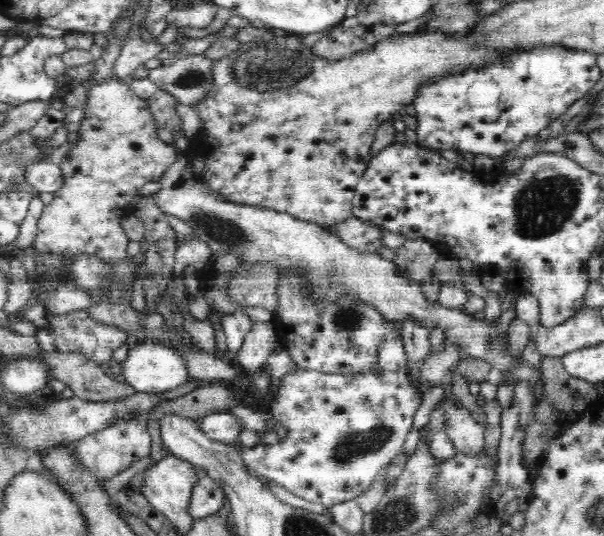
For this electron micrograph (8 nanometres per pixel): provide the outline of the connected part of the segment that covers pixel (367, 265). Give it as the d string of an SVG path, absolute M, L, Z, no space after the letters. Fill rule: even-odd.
M179 158L173 165L167 168L167 171L159 177L157 182L161 187L157 193L151 196L155 200L157 207L166 214L178 217L190 224L194 229L195 235L201 241L205 241L211 248L211 253L222 254L227 252L228 255L233 255L238 259L245 261L245 267L253 267L255 264L275 264L279 266L280 278L285 278L287 273L296 273L299 278L299 289L297 293L301 292L304 301L307 298L307 304L317 306L319 304L337 304L338 301L345 300L348 296L353 302L365 304L376 309L376 312L389 323L401 322L405 319L415 320L417 324L427 328L429 331L439 328L443 333L443 338L449 342L453 342L455 346L459 346L463 350L466 358L478 358L485 361L491 367L495 367L500 373L510 373L511 379L514 383L521 383L526 381L531 389L539 383L541 374L537 369L528 365L523 360L515 358L515 355L504 349L504 344L508 342L507 330L510 327L511 321L516 318L516 303L508 311L503 311L497 323L490 323L483 319L477 320L474 315L462 313L459 309L445 308L439 303L430 303L423 294L420 283L402 277L394 261L389 261L379 257L378 253L361 253L342 241L338 234L331 233L330 230L324 229L319 224L311 223L310 221L303 221L286 213L279 213L268 209L250 207L245 204L226 203L216 199L212 195L206 185L195 181L194 178L185 180L183 184L177 184L180 172L183 172L187 162L184 158Z

